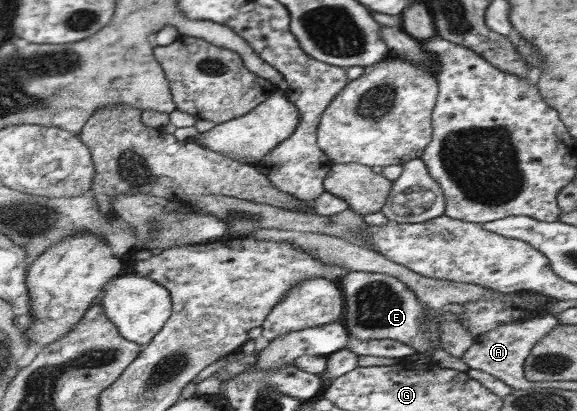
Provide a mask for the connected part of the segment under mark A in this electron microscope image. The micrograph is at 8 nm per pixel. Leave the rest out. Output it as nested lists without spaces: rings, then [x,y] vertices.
[[[545,312],[532,315],[531,318],[520,322],[499,324],[496,328],[473,338],[473,343],[465,350],[460,357],[468,368],[482,370],[492,376],[502,380],[510,389],[526,390],[533,382],[526,380],[523,375],[523,364],[530,349],[555,326],[559,325],[559,320],[554,315]]]

